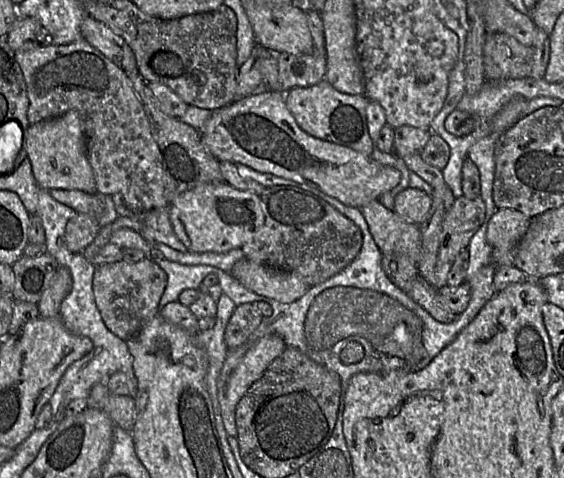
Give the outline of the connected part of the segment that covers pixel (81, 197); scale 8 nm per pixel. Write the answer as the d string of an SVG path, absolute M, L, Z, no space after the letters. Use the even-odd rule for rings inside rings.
M58 188L50 189L49 193L56 201L96 218L100 227L111 224L119 217L112 195Z

